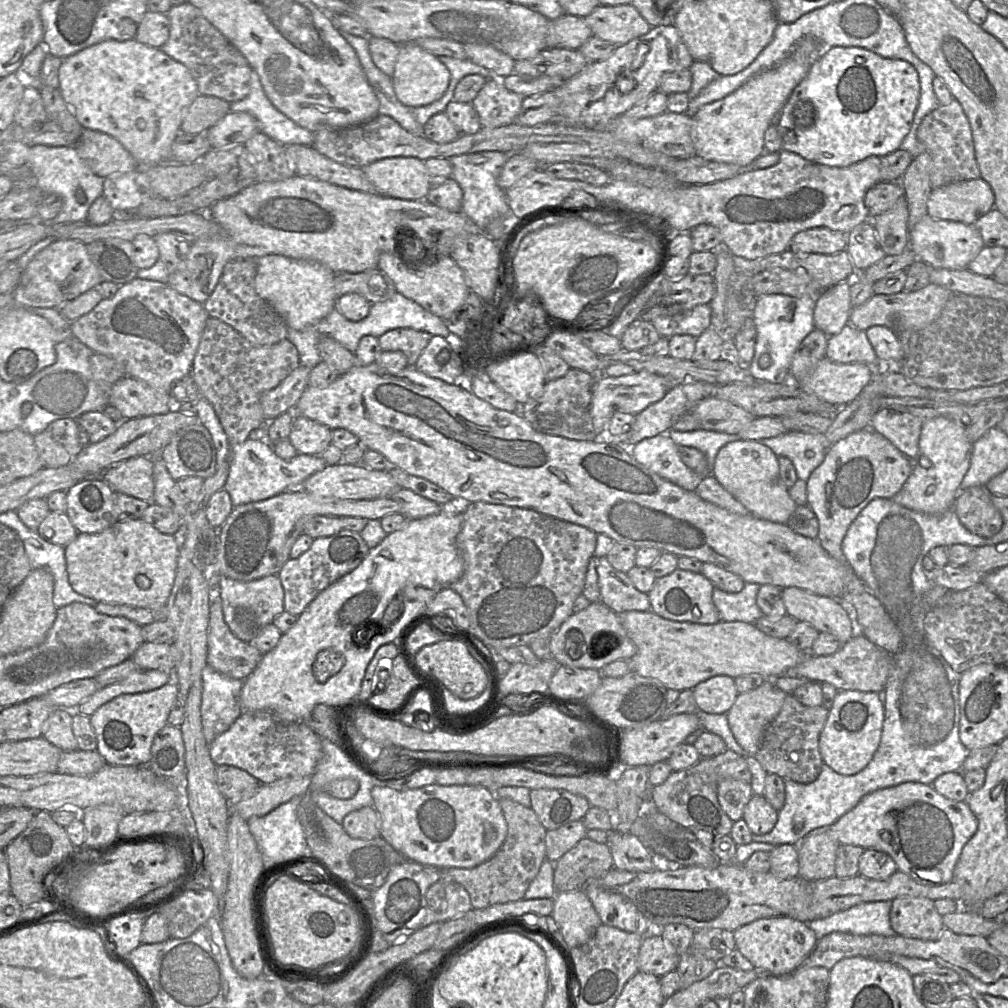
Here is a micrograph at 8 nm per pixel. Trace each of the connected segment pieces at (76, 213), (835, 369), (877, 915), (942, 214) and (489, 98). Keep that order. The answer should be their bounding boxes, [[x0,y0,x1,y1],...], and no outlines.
[[28,145,105,224],[800,357,874,408],[808,901,897,940],[927,177,994,225],[471,78,524,128]]

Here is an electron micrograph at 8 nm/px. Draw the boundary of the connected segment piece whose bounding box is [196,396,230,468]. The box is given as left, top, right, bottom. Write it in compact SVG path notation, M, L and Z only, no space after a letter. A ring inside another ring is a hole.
M201 397L199 402L196 402L196 415L199 422L207 428L212 436L216 448L217 468L222 467L223 463L230 463L230 445L227 435L212 407L210 402Z

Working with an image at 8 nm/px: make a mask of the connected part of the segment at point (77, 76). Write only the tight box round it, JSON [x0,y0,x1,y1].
[59,40,199,168]

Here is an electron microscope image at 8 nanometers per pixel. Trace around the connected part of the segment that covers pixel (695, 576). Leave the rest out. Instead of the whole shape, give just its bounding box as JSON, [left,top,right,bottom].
[648,568,720,624]

